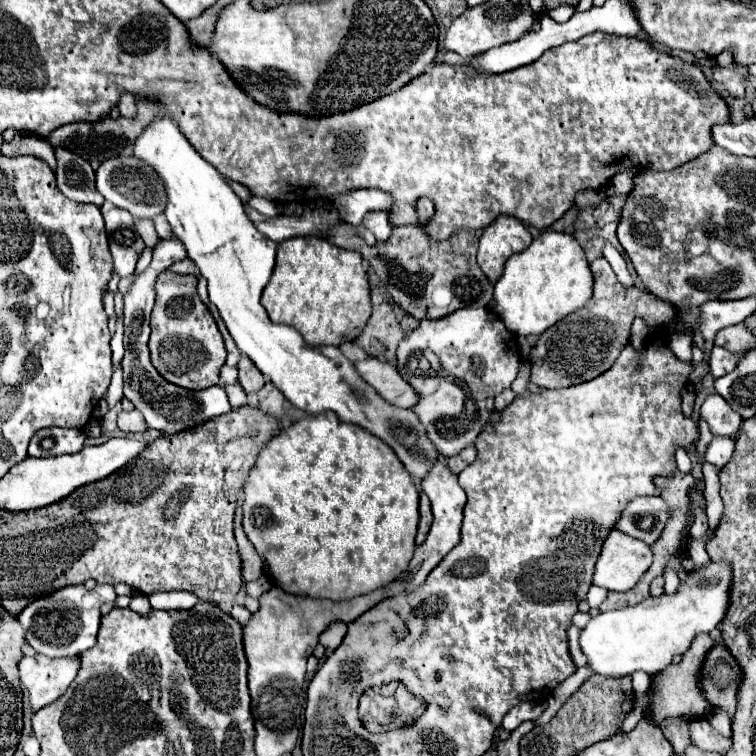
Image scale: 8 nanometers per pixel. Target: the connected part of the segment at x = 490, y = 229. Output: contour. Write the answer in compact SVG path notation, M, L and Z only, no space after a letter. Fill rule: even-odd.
M498 216L490 226L484 228L478 248L478 266L488 276L490 282L496 282L502 276L506 260L530 246L532 234L528 228L512 216Z

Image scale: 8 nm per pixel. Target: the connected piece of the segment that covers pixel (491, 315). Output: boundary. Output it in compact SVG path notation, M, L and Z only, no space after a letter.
M462 308L462 310L452 312L452 316L444 316L444 318L440 318L440 320L422 320L420 326L418 326L410 336L406 336L406 338L400 342L400 346L398 346L398 362L396 362L396 366L398 366L400 374L404 376L404 380L410 382L410 384L414 386L414 390L420 394L420 404L418 404L414 410L416 410L416 414L420 416L422 424L424 424L426 430L428 430L428 438L436 444L436 448L438 448L438 452L440 452L442 456L454 456L454 454L458 454L460 450L464 450L466 446L474 444L476 436L482 432L486 420L488 420L490 414L494 412L494 396L500 394L504 388L510 388L512 380L516 378L518 364L520 364L520 358L518 358L518 346L516 346L514 334L506 330L504 322L502 322L502 320L496 316L496 312L492 312L490 308Z

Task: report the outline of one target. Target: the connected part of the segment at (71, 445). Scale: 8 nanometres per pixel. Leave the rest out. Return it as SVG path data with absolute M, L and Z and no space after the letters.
M58 426L42 428L32 436L28 454L38 458L74 454L82 450L84 440L86 440L86 434L84 430L78 430L78 428L58 428Z

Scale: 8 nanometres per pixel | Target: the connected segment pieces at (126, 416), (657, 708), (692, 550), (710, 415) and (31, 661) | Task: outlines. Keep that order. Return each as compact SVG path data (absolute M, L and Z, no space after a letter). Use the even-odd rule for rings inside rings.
M132 410L118 414L118 428L126 434L142 434L148 430L148 424L140 410Z
M700 634L696 636L696 640L692 642L690 650L684 654L682 662L680 664L670 664L668 668L664 668L662 674L656 676L654 684L656 688L652 690L652 698L654 698L654 704L650 708L650 712L646 712L648 720L660 724L666 716L676 716L676 718L682 718L682 720L692 720L692 718L702 718L702 716L708 716L712 706L704 700L704 694L700 692L700 674L702 674L702 666L704 666L704 658L706 654L714 648L714 642L708 634Z
M702 536L700 540L692 540L692 538L688 540L688 554L696 562L696 568L710 562L710 556L706 552L706 544L708 544L708 536Z
M710 394L700 408L700 417L710 426L710 432L716 436L736 438L742 426L742 416L734 412L726 400L718 394Z
M42 654L32 658L24 656L20 662L20 680L22 688L30 692L32 708L40 710L56 702L76 678L78 668L80 658L48 658Z

